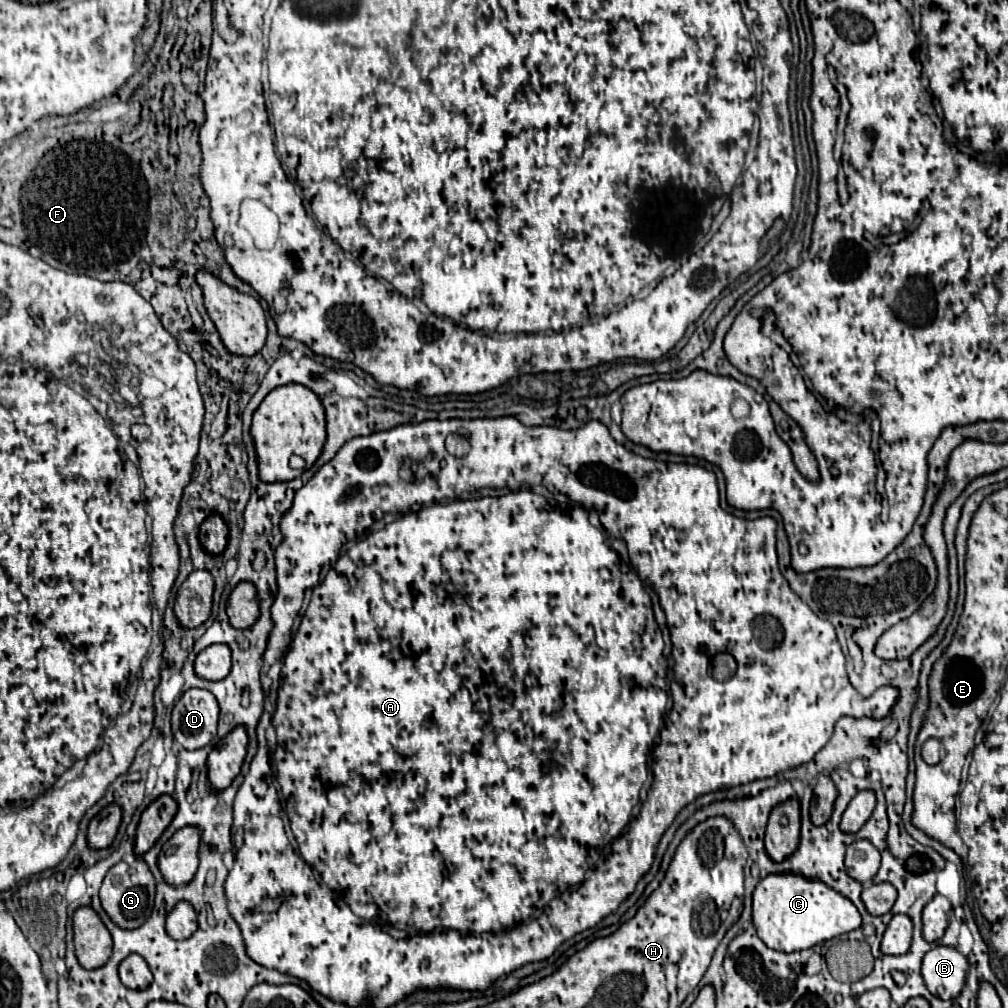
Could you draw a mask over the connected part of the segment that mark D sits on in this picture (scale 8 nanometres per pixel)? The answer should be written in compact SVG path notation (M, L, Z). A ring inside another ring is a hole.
M187 689L173 707L173 737L185 749L199 749L211 743L217 733L219 703L207 689Z

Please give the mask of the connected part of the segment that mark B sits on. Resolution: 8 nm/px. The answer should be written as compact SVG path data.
M937 945L923 957L921 967L927 989L939 999L957 999L969 973L967 957L955 949Z

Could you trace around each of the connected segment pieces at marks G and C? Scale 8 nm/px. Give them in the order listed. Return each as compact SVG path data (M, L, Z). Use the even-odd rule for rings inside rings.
M139 857L131 865L127 861L119 861L109 869L109 873L103 879L101 891L101 905L111 917L113 923L117 923L121 929L135 929L141 927L147 917L153 911L153 899L155 899L155 877L149 871L149 865Z
M771 873L753 891L753 925L767 947L793 953L859 929L861 913L845 895L823 881L797 873Z

